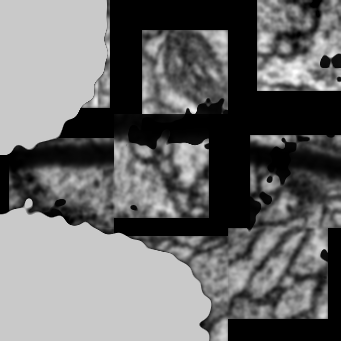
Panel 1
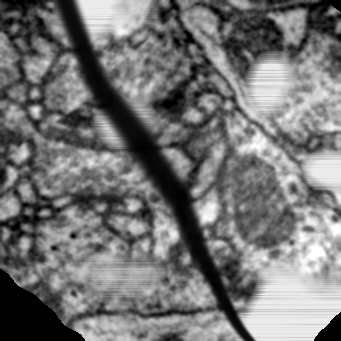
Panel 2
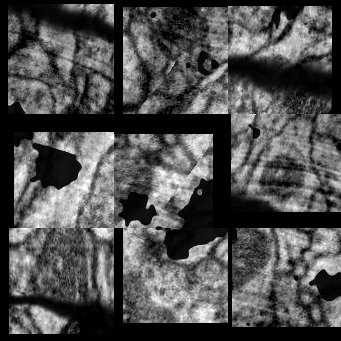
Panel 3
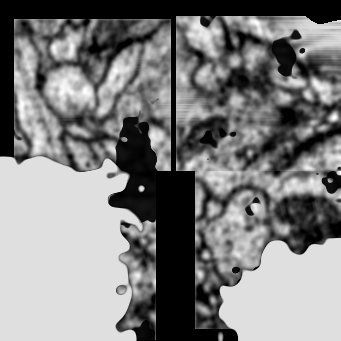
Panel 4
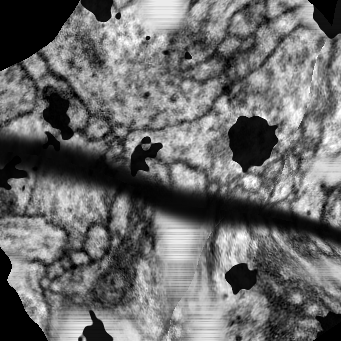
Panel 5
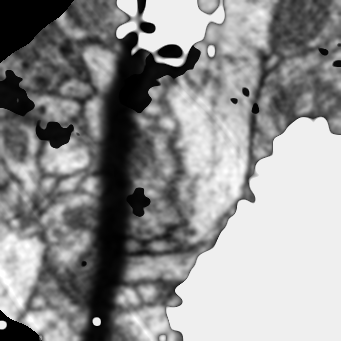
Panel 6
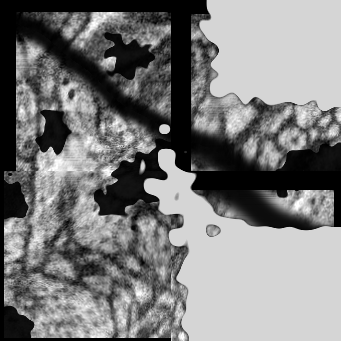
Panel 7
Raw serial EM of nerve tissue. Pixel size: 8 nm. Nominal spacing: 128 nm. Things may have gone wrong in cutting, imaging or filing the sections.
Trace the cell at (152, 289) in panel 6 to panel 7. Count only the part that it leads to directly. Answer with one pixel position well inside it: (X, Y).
(294, 143)

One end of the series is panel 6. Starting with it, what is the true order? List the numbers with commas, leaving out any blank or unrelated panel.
6, 3, 7, 4, 5, 2, 1

